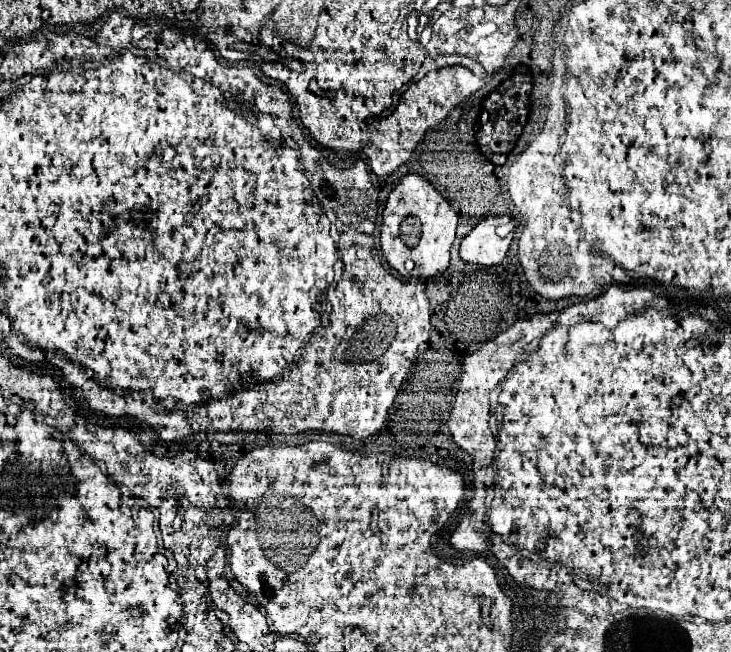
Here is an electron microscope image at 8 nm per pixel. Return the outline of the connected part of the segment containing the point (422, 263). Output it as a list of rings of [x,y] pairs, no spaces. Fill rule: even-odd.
[[[408,174],[394,188],[394,218],[402,218],[398,224],[382,226],[382,252],[386,262],[398,270],[404,278],[434,278],[440,276],[450,264],[450,246],[456,236],[458,214],[452,210],[450,202],[420,174]],[[408,216],[416,216],[422,226],[420,242],[410,248],[400,238],[400,226]]]

